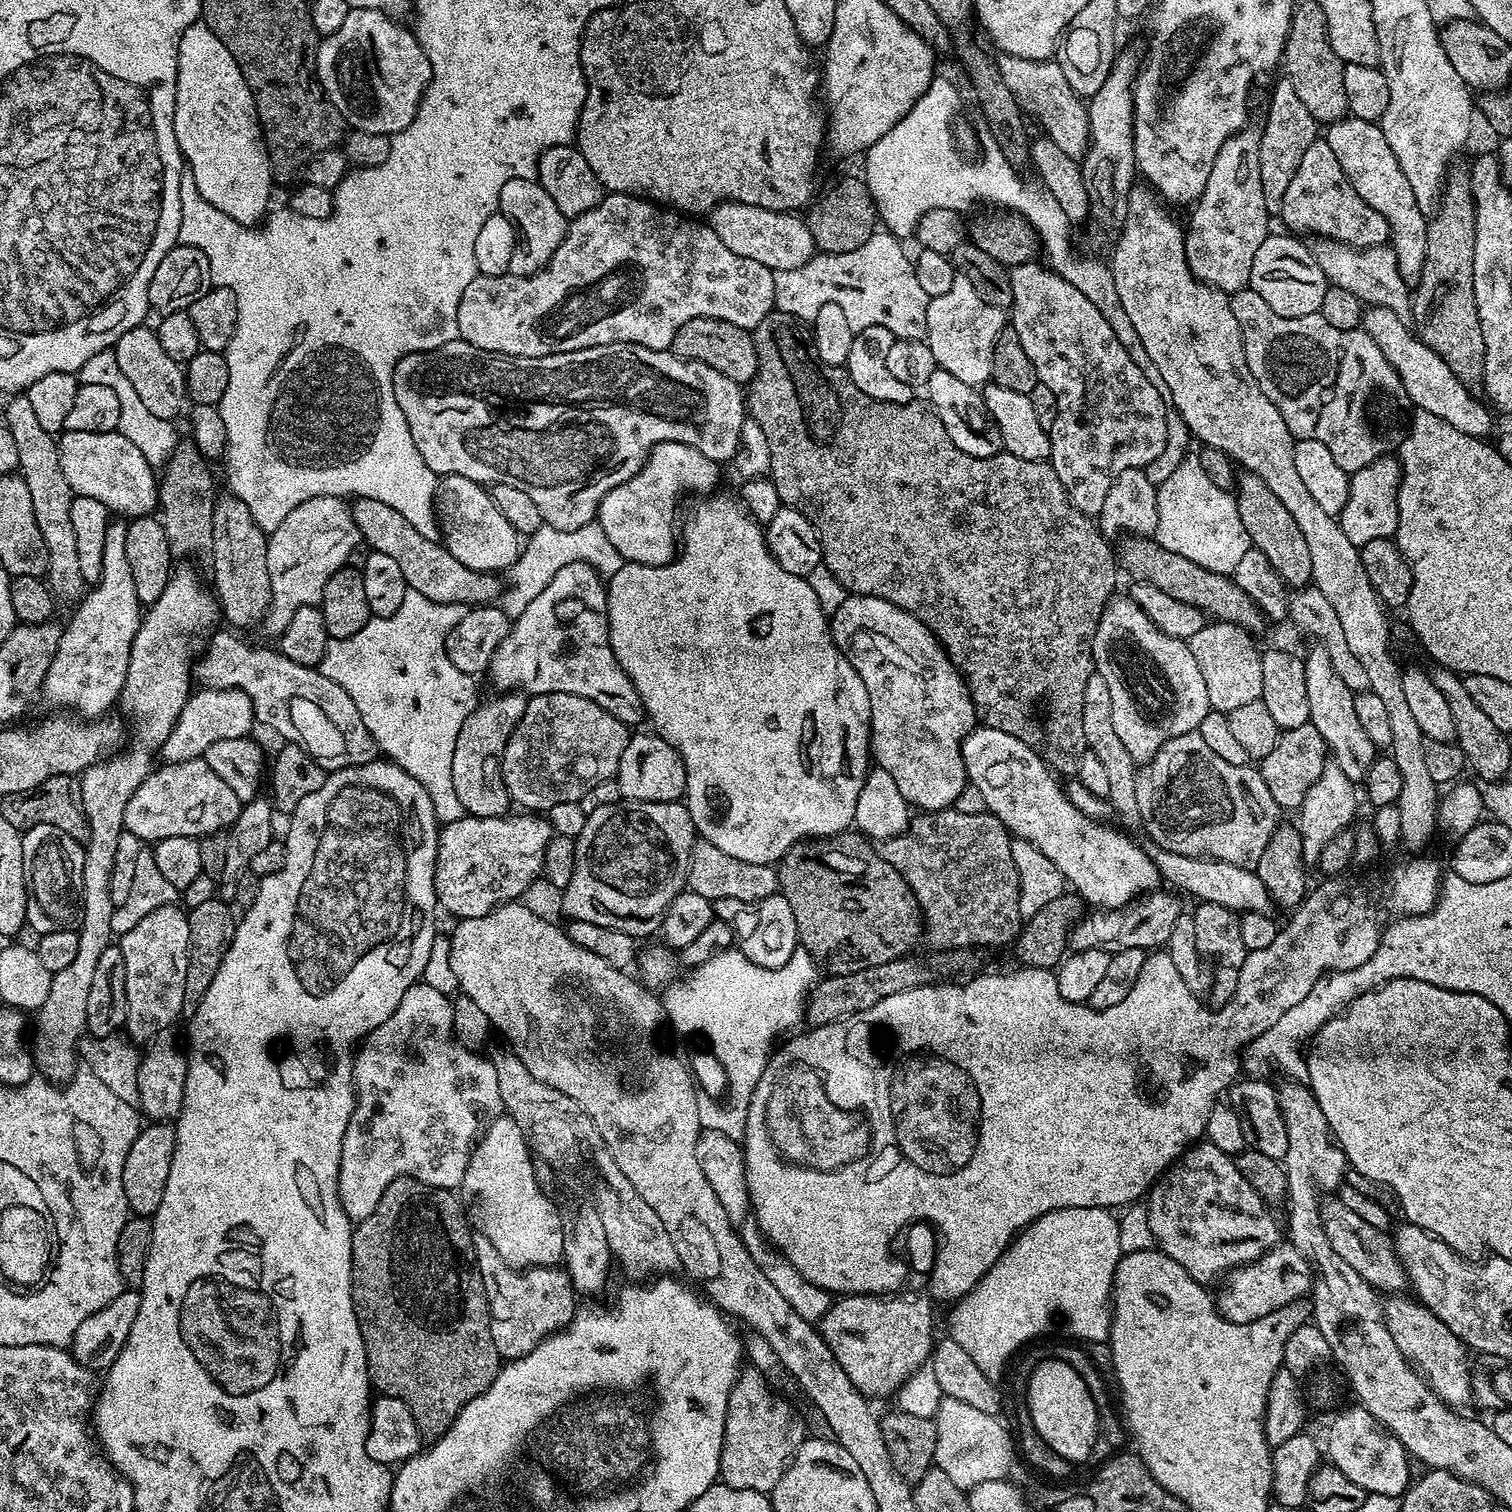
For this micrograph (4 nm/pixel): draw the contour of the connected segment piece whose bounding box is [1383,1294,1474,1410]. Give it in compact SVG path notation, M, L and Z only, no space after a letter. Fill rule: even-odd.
M1396 1294L1384 1303L1384 1321L1395 1345L1423 1376L1426 1385L1448 1407L1457 1410L1473 1401L1473 1375L1470 1374L1466 1346L1441 1319L1419 1301Z

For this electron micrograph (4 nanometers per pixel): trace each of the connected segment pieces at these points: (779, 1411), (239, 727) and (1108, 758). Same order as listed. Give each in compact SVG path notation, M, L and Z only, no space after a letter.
M741 1371L740 1377L732 1388L728 1399L728 1413L724 1427L724 1445L720 1455L719 1479L725 1484L734 1486L734 1490L754 1490L755 1492L771 1493L774 1485L780 1481L782 1474L792 1463L792 1458L806 1439L806 1424L800 1416L779 1396L772 1392L770 1385L764 1381L760 1372Z
M201 687L188 697L186 706L182 708L182 714L178 716L174 730L170 730L170 738L166 738L166 742L159 750L159 755L165 756L163 759L169 764L199 760L214 742L248 736L251 733L252 724L256 723L256 710L252 705L252 699L242 690Z
M1094 674L1086 682L1086 694L1082 698L1082 731L1086 733L1088 751L1092 752L1106 769L1110 782L1110 794L1106 799L1111 811L1124 816L1126 823L1139 825L1140 811L1138 810L1137 792L1134 791L1138 765L1130 758L1130 750L1122 746L1122 738L1114 734L1114 706L1110 702L1110 690L1106 687L1106 678L1098 674Z

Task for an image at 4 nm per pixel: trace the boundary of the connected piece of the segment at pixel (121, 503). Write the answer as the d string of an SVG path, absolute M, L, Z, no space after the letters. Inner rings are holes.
M65 431L58 443L62 474L66 474L66 482L70 482L76 496L98 498L98 502L102 502L109 513L124 518L151 516L157 511L160 498L157 469L143 457L130 438L118 431Z

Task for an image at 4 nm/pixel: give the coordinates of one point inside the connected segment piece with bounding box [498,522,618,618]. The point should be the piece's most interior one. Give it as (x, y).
(544, 552)

